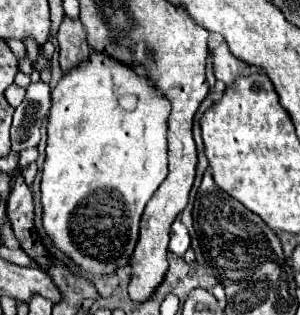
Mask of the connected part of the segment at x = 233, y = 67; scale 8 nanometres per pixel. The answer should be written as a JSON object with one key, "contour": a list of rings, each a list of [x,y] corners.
{"contour":[[[222,42],[218,48],[214,48],[212,58],[214,58],[214,76],[216,76],[216,80],[222,80],[228,86],[238,76],[250,76],[254,72],[260,72],[256,66],[250,66],[250,64],[238,60],[238,58],[234,58],[234,54],[228,50],[226,42]]]}

